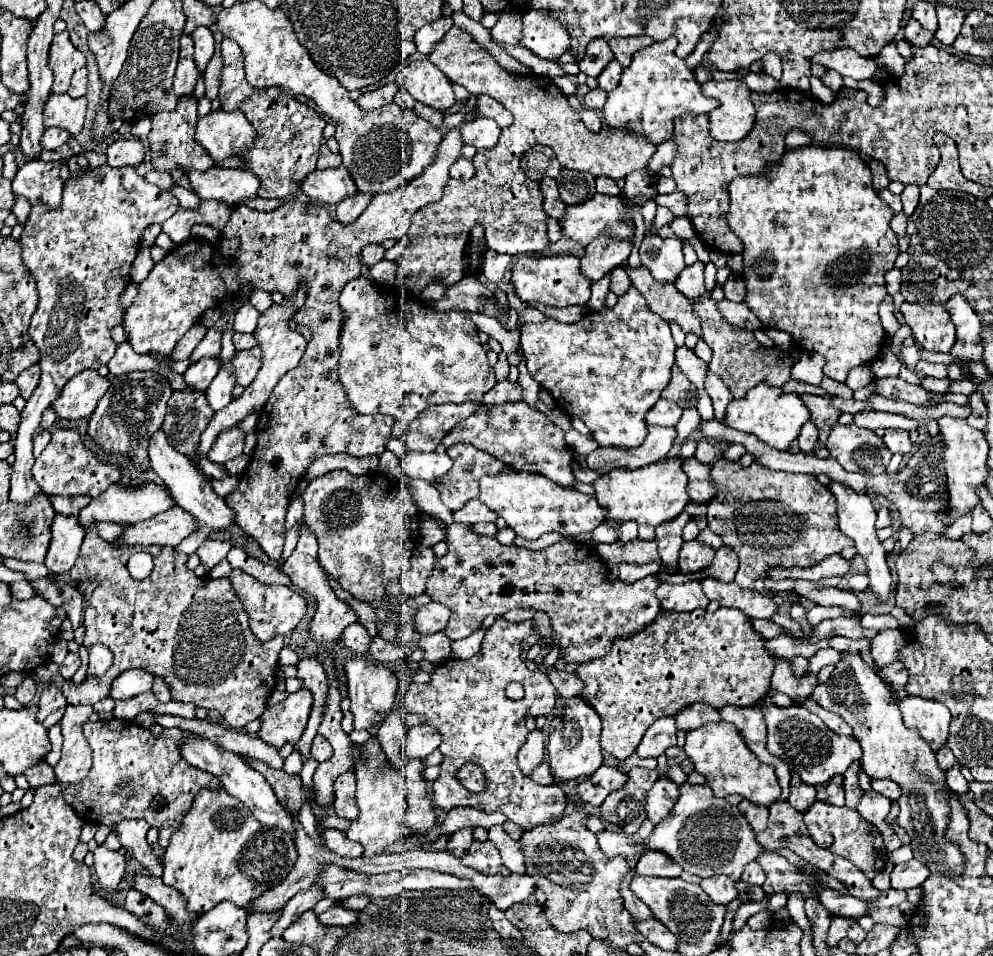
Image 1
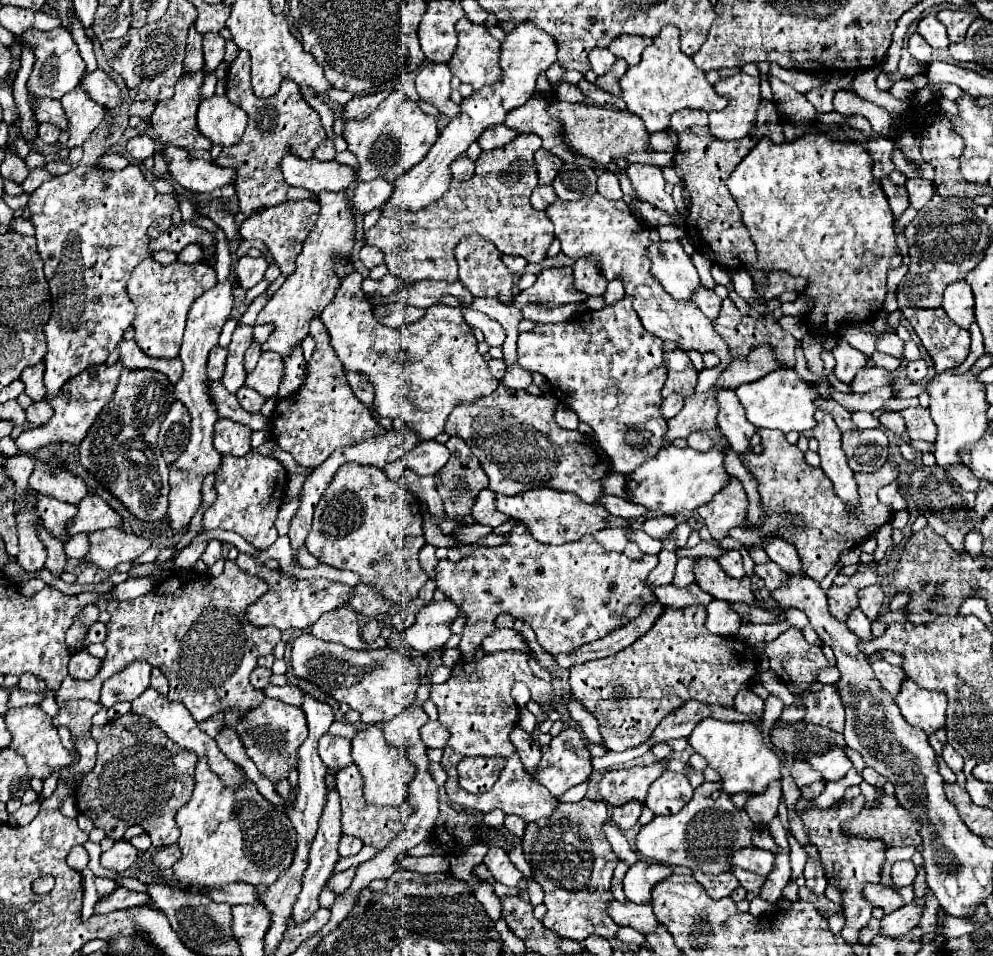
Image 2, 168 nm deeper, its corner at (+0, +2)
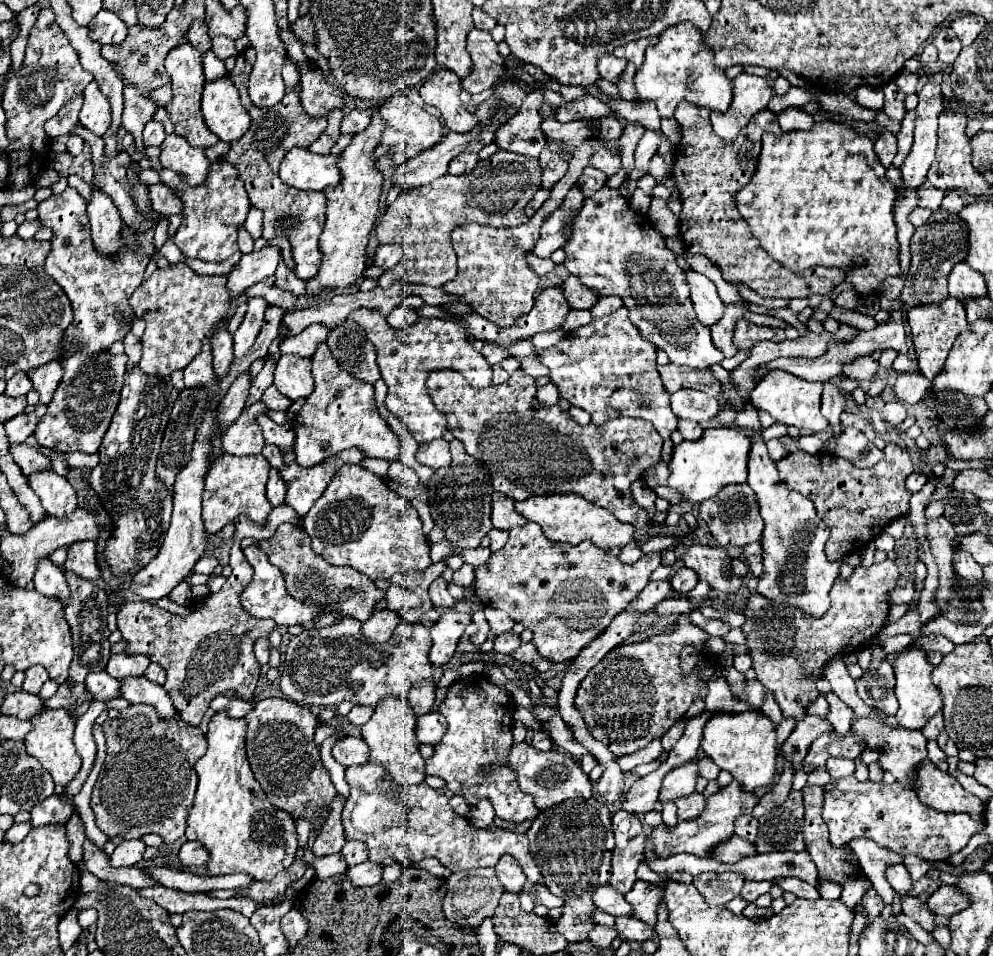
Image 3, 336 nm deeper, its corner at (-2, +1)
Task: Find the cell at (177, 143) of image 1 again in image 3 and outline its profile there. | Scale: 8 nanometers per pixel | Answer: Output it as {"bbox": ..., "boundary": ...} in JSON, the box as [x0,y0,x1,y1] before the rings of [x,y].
{"bbox":[165,40,217,148],"boundary":[[[185,40],[183,44],[179,44],[175,50],[171,50],[165,58],[165,70],[171,76],[171,86],[173,86],[173,100],[165,106],[165,110],[171,116],[171,122],[175,126],[175,134],[183,136],[193,148],[209,148],[217,143],[217,136],[205,126],[203,116],[201,116],[201,92],[203,92],[203,84],[205,84],[205,76],[203,76],[203,64],[201,64],[201,52],[195,50],[189,40]]]}

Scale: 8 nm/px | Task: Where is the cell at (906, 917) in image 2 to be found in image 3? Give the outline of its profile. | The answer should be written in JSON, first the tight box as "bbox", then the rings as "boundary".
{"bbox":[927,884,969,916],"boundary":[[[947,884],[939,886],[939,890],[935,890],[927,900],[929,912],[943,914],[943,916],[953,916],[967,906],[969,906],[969,902],[965,900],[965,896]]]}

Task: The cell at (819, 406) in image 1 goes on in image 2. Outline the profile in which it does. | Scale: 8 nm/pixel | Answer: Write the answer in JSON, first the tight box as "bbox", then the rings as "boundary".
{"bbox":[817,399,855,433],"boundary":[[[819,399],[817,407],[823,407],[827,413],[833,415],[833,419],[835,419],[837,427],[841,429],[841,433],[855,429],[855,423],[851,421],[851,413],[843,405],[839,405],[837,401],[833,401],[833,399]]]}

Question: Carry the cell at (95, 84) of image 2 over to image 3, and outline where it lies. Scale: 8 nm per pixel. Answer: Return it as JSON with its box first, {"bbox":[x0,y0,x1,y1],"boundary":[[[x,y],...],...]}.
{"bbox":[123,86,157,154],"boundary":[[[133,86],[123,88],[123,100],[125,100],[125,104],[123,104],[123,126],[135,134],[137,152],[143,154],[145,146],[141,142],[141,132],[143,132],[145,124],[151,120],[151,116],[155,114],[157,106]]]}

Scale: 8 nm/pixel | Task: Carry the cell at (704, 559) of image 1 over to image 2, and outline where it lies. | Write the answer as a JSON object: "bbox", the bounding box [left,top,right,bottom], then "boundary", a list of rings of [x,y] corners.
{"bbox":[673,559,695,587],"boundary":[[[679,559],[677,561],[677,571],[675,571],[675,579],[673,579],[675,587],[687,587],[689,583],[695,581],[693,563],[695,563],[695,559]]]}

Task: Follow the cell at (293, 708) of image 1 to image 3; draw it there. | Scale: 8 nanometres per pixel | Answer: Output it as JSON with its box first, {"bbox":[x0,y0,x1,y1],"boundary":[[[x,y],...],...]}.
{"bbox":[245,698,337,826],"boundary":[[[265,698],[245,714],[245,722],[247,758],[267,798],[273,806],[289,812],[293,818],[311,818],[315,826],[317,816],[323,812],[323,804],[331,804],[331,798],[337,794],[329,772],[319,758],[319,748],[313,742],[317,728],[315,714],[307,706],[299,706],[285,698]]]}

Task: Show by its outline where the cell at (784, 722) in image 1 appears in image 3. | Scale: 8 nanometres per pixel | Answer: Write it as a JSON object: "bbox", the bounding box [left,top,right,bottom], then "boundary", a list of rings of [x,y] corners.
{"bbox":[827,758,855,780],"boundary":[[[829,758],[827,760],[827,772],[835,778],[835,780],[841,780],[845,776],[851,776],[855,772],[855,762],[853,760],[847,760],[847,758]]]}

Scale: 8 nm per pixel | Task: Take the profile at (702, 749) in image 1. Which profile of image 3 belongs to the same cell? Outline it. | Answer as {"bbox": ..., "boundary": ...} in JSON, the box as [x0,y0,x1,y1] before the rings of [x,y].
{"bbox":[701,710,777,792],"boundary":[[[749,710],[739,714],[715,714],[703,730],[701,750],[721,768],[733,774],[733,778],[745,788],[753,792],[755,788],[765,788],[773,782],[775,776],[775,756],[777,756],[777,740],[773,722],[761,712]]]}

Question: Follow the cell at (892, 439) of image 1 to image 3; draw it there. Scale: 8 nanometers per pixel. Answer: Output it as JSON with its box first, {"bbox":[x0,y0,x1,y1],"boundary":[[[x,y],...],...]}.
{"bbox":[883,402,905,426],"boundary":[[[891,402],[891,404],[885,404],[883,406],[883,420],[889,422],[891,426],[897,426],[905,420],[905,406],[901,402]]]}

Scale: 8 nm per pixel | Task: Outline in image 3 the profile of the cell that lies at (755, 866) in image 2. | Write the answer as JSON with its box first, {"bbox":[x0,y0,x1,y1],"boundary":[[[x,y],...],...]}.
{"bbox":[713,836,757,864],"boundary":[[[733,836],[729,838],[727,842],[721,842],[715,850],[713,850],[713,856],[717,862],[725,862],[725,864],[735,864],[737,860],[743,860],[745,856],[755,856],[757,854],[757,848],[753,848],[751,842],[739,838],[739,836]]]}

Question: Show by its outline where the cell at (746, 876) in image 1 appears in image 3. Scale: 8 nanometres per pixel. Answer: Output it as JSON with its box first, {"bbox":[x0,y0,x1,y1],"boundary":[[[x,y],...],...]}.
{"bbox":[741,880,773,902],"boundary":[[[745,880],[743,888],[741,888],[741,896],[743,896],[747,902],[753,902],[757,896],[761,896],[761,894],[767,894],[771,886],[773,886],[773,880],[763,880],[763,882]]]}

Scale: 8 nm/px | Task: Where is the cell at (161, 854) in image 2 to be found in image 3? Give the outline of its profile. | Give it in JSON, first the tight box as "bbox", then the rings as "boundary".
{"bbox":[179,842,207,868],"boundary":[[[185,842],[179,850],[179,862],[183,868],[199,868],[207,862],[207,858],[207,850],[201,848],[201,844],[197,842]]]}

